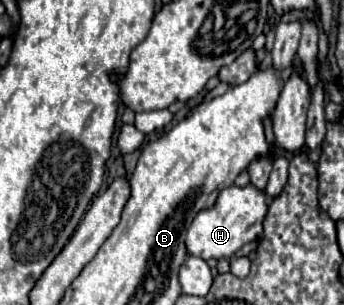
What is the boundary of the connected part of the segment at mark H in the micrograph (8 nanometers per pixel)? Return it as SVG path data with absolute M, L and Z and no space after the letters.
M253 185L247 187L227 187L219 193L219 199L213 207L203 209L191 223L187 231L187 253L197 255L205 261L209 259L229 259L233 257L245 243L255 241L263 233L263 217L267 213L265 193L255 189Z

